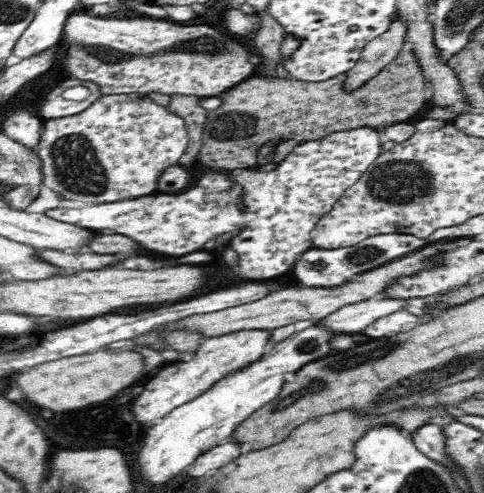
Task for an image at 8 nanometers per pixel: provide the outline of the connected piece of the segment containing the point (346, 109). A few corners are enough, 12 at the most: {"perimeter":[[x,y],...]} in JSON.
{"perimeter":[[411,45],[351,93],[254,76],[207,113],[197,161],[258,165],[265,142],[381,131],[430,105]]}

